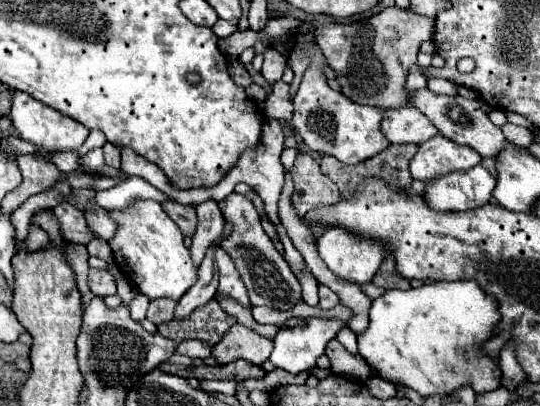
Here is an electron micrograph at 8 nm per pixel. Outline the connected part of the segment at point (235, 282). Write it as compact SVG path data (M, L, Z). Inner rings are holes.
M217 247L215 249L215 265L219 269L219 287L215 293L215 299L219 299L221 295L227 295L231 299L235 299L237 303L249 307L249 295L245 285L241 283L241 277L237 275L237 269L233 267L233 261Z

